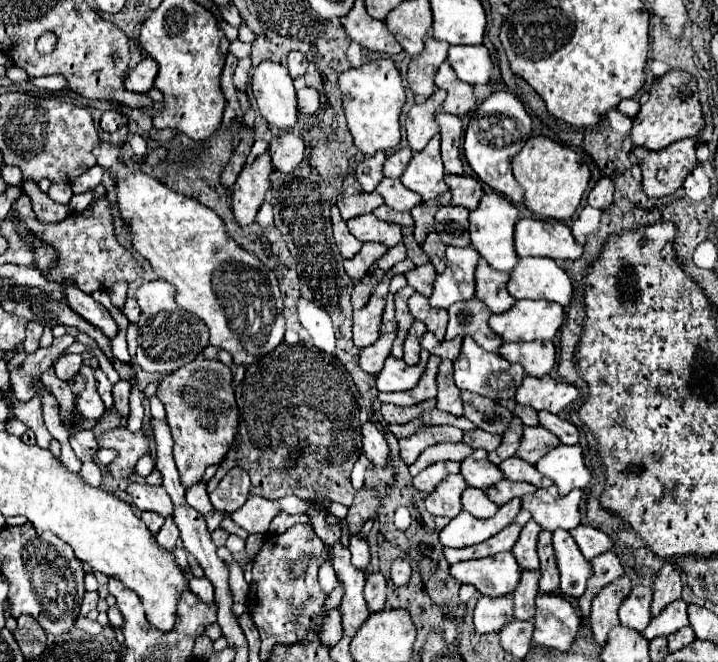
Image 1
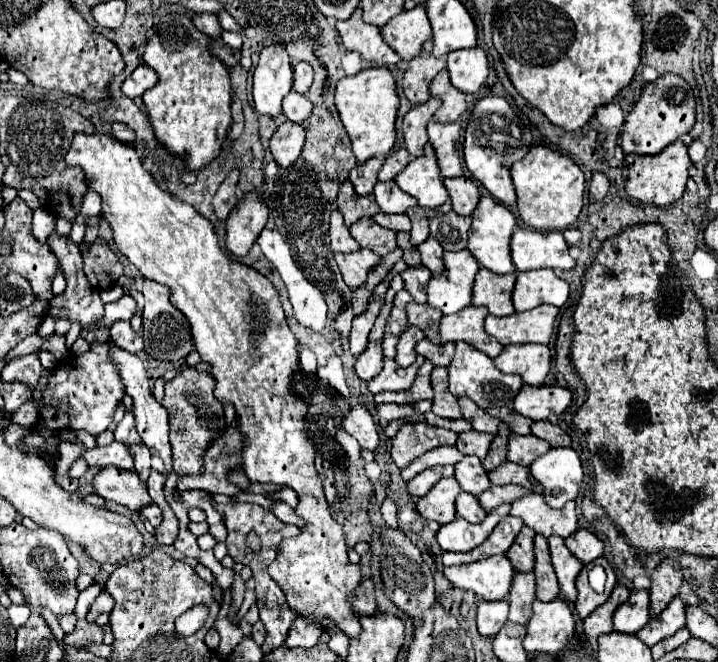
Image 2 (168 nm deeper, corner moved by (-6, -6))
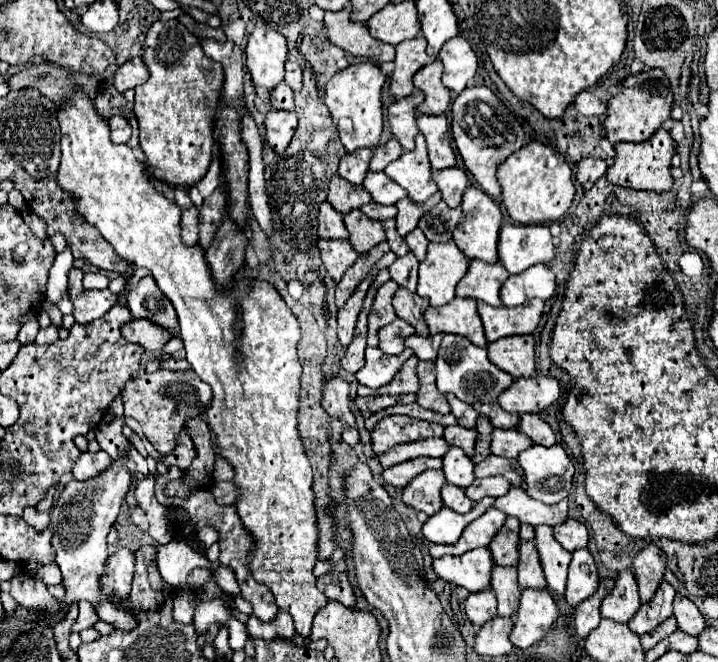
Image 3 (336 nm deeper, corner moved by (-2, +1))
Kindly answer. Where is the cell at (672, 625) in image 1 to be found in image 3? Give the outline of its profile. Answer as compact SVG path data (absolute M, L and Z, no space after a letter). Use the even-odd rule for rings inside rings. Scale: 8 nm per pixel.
M663 582L655 592L651 604L641 606L639 612L633 616L633 620L629 620L629 628L639 636L655 630L663 620L673 616L673 598L675 598L675 588Z

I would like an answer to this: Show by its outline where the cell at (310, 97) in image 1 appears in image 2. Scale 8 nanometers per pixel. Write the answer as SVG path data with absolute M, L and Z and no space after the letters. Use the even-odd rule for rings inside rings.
M293 89L283 99L283 115L293 123L303 123L311 115L311 109L313 103L305 95L299 95Z

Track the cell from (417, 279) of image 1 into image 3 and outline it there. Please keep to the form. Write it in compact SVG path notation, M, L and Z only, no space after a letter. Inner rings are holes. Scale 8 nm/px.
M409 252L407 256L397 258L395 264L389 266L391 280L395 280L401 288L405 288L409 292L415 292L415 288L417 288L417 268L419 268L419 262Z

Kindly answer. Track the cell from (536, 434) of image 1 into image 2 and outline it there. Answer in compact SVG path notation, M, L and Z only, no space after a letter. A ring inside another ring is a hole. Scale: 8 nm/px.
M509 435L507 441L507 459L519 465L529 467L539 455L547 453L551 449L551 445L547 441L537 439L535 435Z

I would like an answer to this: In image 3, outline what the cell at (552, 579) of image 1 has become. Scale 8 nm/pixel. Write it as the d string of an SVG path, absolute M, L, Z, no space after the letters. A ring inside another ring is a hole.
M521 524L521 544L519 544L519 586L521 588L537 588L543 590L547 588L545 576L543 576L543 566L539 560L539 554L535 550L535 528L529 524Z

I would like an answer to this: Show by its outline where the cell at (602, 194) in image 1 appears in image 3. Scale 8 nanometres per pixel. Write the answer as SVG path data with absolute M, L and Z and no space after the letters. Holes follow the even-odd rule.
M583 158L577 164L577 182L589 190L605 172L607 172L607 164L605 160L597 160L597 158Z

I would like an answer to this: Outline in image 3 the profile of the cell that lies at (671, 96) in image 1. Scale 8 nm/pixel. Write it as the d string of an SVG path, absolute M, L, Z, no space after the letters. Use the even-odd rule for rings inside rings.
M659 68L629 76L623 80L623 92L613 96L607 104L609 104L609 110L603 126L607 130L607 140L611 144L647 142L663 126L663 122L671 118L671 108L673 108L671 82L665 76L665 72Z

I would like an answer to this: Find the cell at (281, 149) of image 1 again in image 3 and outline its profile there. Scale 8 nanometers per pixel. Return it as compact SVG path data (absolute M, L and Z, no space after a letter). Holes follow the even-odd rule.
M271 110L265 118L265 128L267 128L267 144L277 154L283 154L295 134L297 114L285 110Z

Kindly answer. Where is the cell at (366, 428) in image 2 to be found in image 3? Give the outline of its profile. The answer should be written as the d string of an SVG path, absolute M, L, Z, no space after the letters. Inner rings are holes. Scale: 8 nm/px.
M327 378L325 390L323 390L323 408L333 420L339 420L347 424L349 428L357 428L355 416L351 412L351 400L349 400L349 384L343 378Z

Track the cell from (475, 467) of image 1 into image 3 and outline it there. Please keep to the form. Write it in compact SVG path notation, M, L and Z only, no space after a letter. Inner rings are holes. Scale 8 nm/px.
M451 446L451 450L443 456L443 472L447 476L447 482L455 486L467 488L475 480L473 468L475 464L471 462L471 458L465 456L465 452L457 446Z

